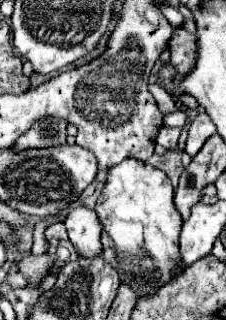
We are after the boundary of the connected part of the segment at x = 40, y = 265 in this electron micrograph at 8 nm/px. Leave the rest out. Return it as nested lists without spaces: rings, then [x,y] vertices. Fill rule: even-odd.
[[[30,254],[20,262],[20,274],[26,276],[28,286],[38,284],[42,278],[48,276],[52,268],[54,268],[54,258],[50,258],[48,254],[40,254],[40,256]]]

